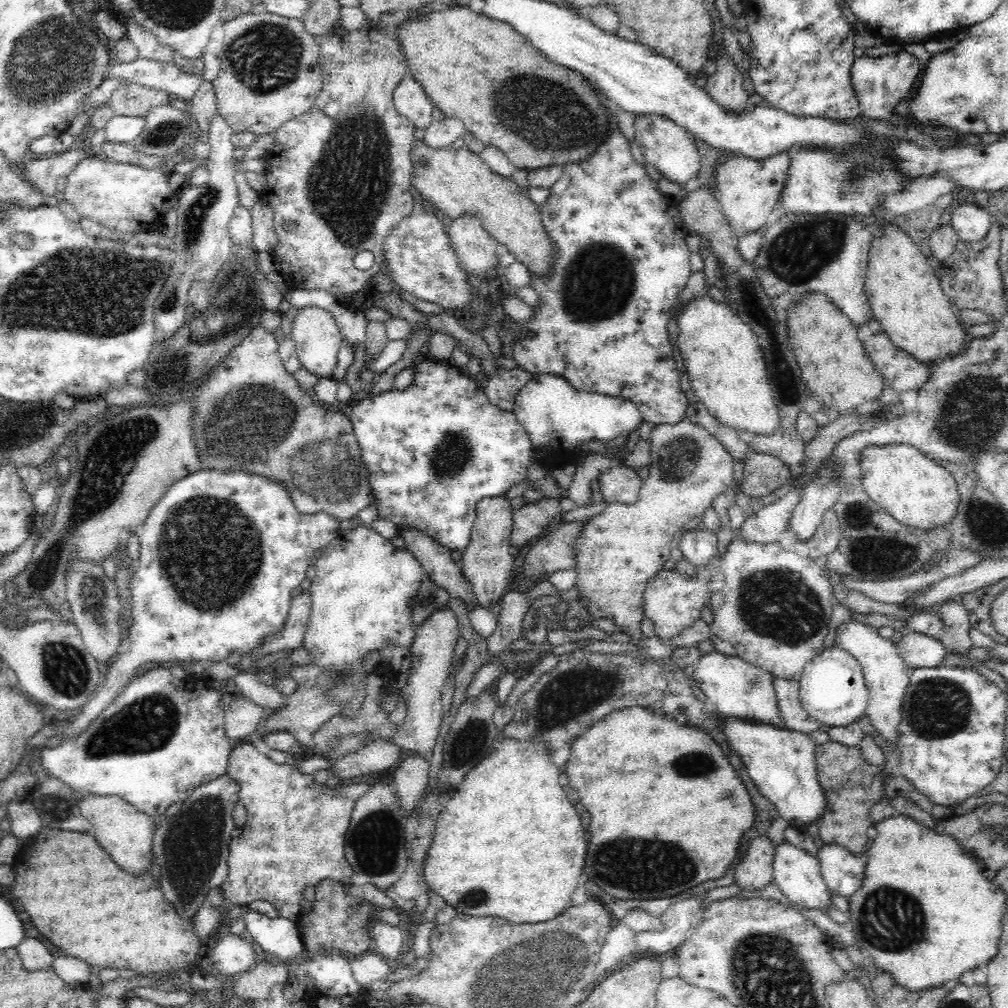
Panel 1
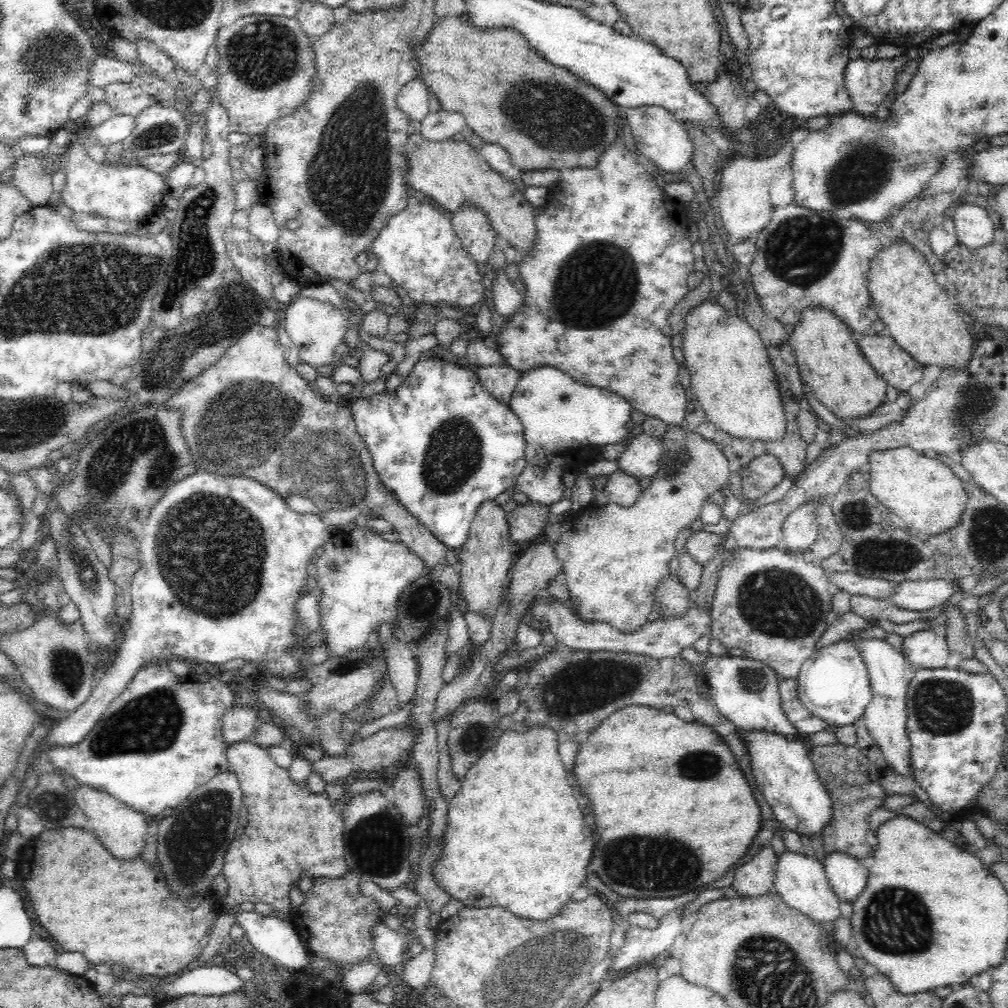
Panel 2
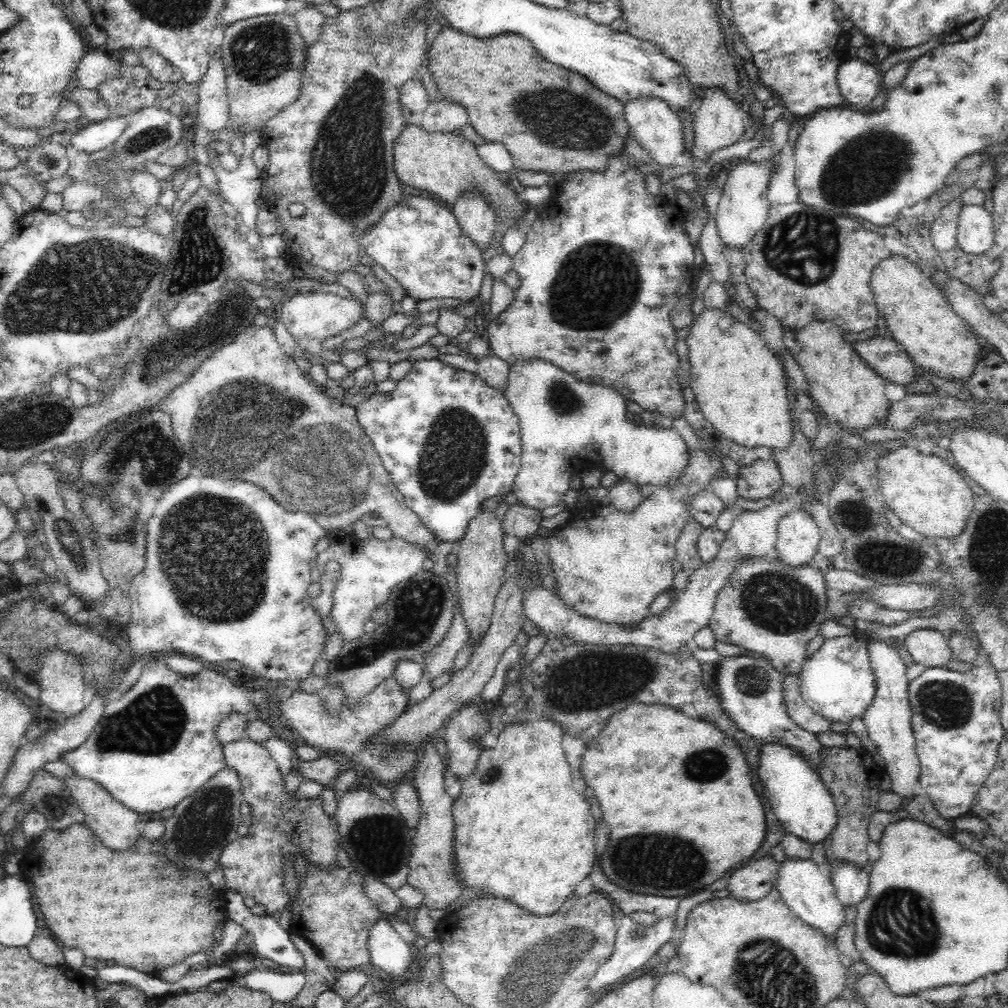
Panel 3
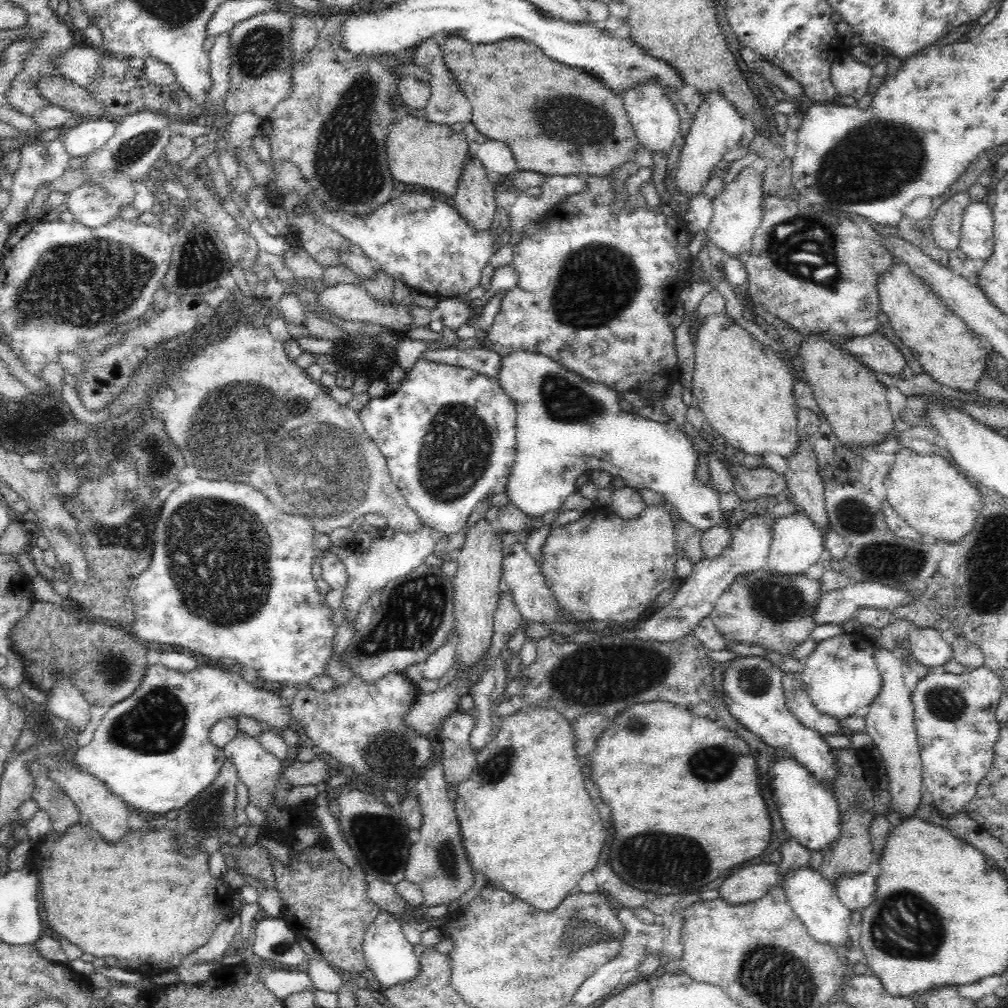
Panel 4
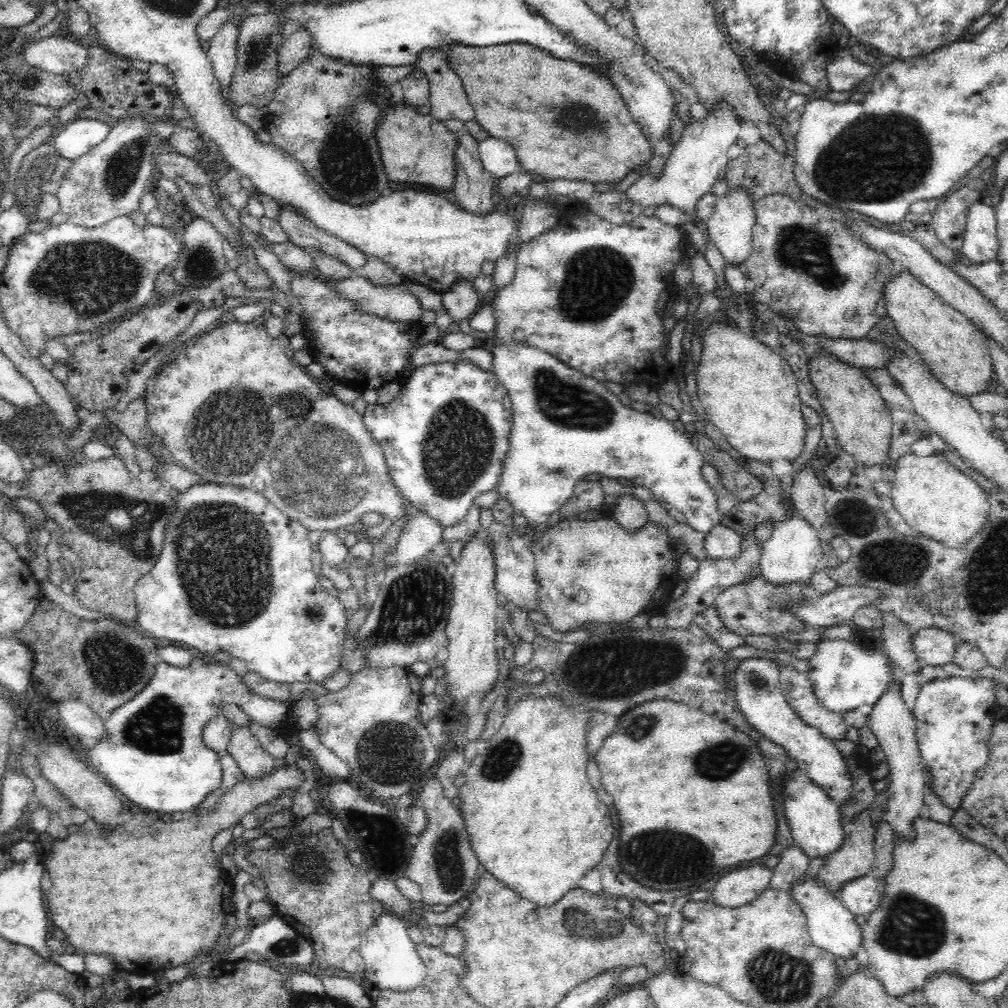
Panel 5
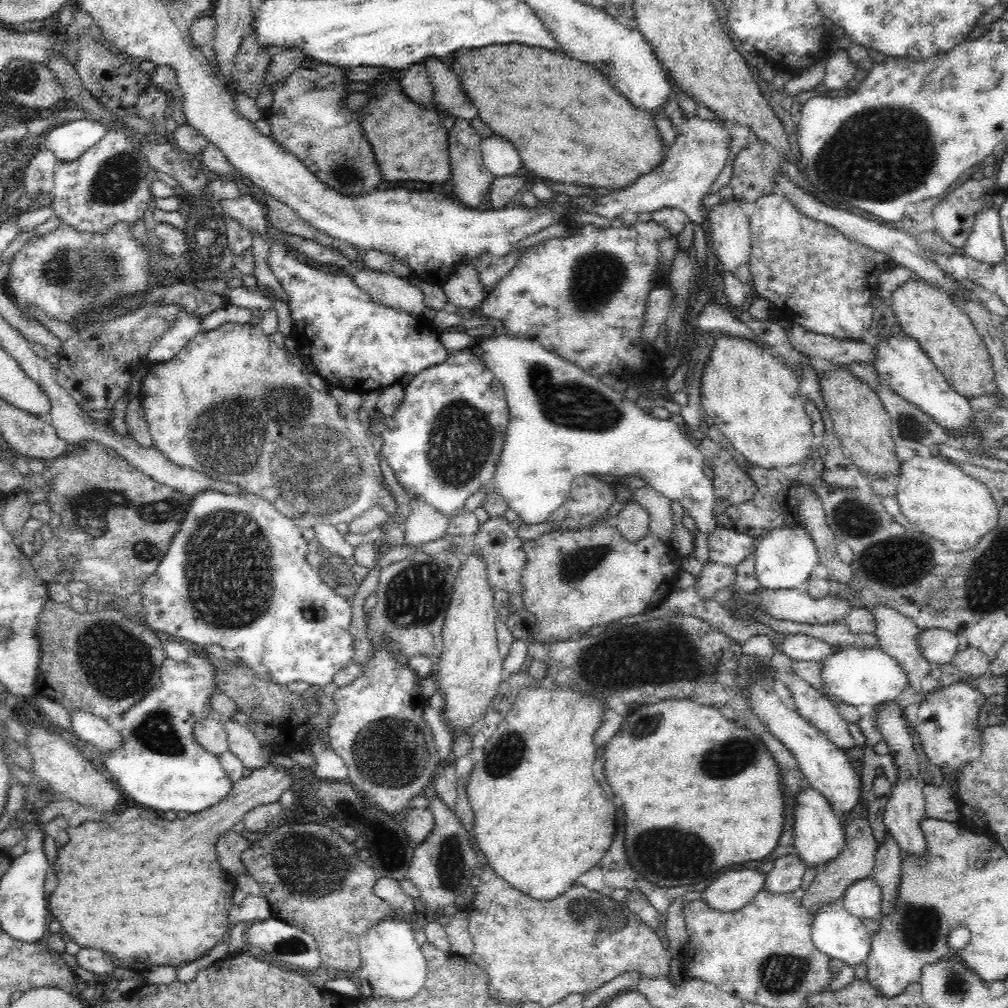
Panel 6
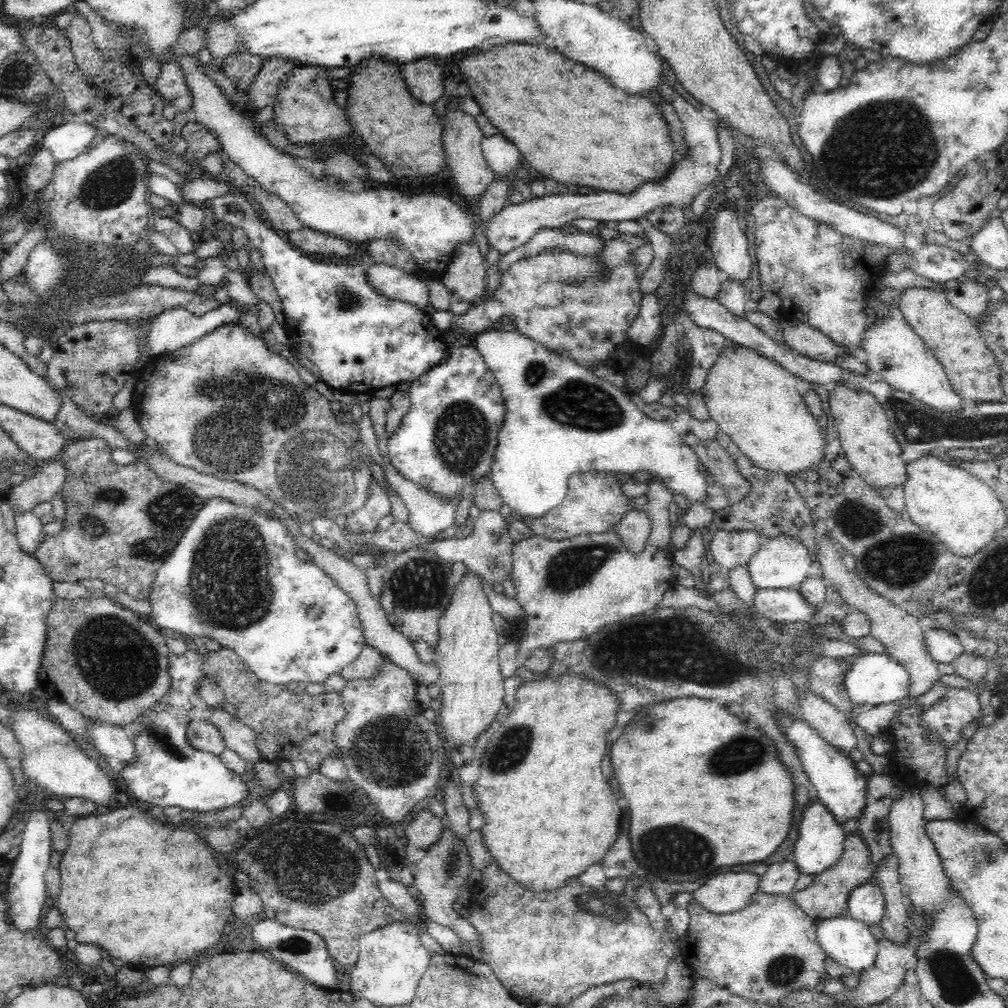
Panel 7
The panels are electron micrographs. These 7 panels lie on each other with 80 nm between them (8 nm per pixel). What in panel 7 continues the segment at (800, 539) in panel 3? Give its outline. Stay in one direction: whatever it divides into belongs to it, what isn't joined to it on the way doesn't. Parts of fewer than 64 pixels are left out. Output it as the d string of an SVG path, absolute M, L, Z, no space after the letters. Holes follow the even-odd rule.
M779 535L772 539L763 539L758 551L748 563L752 581L756 589L792 589L809 576L810 566L814 564L814 553L810 553L800 541L788 535Z

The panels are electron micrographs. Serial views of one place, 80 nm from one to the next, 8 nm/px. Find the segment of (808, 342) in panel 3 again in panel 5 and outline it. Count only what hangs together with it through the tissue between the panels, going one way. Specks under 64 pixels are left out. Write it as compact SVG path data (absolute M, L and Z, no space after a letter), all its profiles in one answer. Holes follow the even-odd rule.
M818 350L814 356L808 356L808 376L816 389L816 396L822 405L828 419L832 423L836 438L839 445L854 457L856 462L871 466L874 464L885 464L892 466L888 456L888 444L890 444L891 434L893 431L893 420L887 403L882 399L880 391L872 383L863 368L856 368L848 363L842 363L840 360L833 358L829 352Z

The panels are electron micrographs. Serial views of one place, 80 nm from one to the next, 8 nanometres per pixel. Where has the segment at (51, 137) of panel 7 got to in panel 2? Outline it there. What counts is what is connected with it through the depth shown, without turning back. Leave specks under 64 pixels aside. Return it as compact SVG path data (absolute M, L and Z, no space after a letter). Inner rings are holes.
M129 115L112 116L100 126L91 127L85 132L78 134L77 140L84 142L88 136L94 136L107 148L109 145L119 145L135 129L136 117Z

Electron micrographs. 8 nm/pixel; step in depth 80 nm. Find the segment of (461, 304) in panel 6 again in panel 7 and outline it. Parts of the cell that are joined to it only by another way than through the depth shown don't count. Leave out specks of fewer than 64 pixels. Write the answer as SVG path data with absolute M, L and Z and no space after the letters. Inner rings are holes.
M462 243L453 254L445 273L440 278L450 294L457 294L460 301L474 304L486 290L484 260L478 245Z

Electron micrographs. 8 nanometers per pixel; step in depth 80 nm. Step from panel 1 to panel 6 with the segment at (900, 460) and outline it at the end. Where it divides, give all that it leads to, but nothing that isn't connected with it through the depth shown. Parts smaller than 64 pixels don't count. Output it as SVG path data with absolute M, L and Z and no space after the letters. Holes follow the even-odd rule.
M940 455L912 456L900 462L896 498L899 510L912 527L940 540L952 552L966 551L978 538L996 526L999 510L984 483Z

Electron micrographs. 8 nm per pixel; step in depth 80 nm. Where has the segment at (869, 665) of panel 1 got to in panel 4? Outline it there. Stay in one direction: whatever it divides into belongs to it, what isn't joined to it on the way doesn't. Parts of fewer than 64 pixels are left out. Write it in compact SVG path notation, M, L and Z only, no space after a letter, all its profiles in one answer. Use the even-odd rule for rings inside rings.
M875 647L878 672L882 677L880 692L869 704L869 712L865 716L866 732L873 745L880 751L881 759L886 766L889 780L889 792L892 796L892 809L902 812L905 818L916 810L924 791L922 784L922 763L919 755L919 744L914 724L914 709L910 690L904 685L904 662L894 656L894 652Z

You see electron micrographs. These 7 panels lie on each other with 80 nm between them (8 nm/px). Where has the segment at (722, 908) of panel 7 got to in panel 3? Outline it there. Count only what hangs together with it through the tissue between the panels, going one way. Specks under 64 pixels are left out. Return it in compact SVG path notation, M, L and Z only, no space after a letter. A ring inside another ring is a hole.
M769 853L735 871L727 886L730 896L750 901L764 898L775 887L779 868L780 863Z

